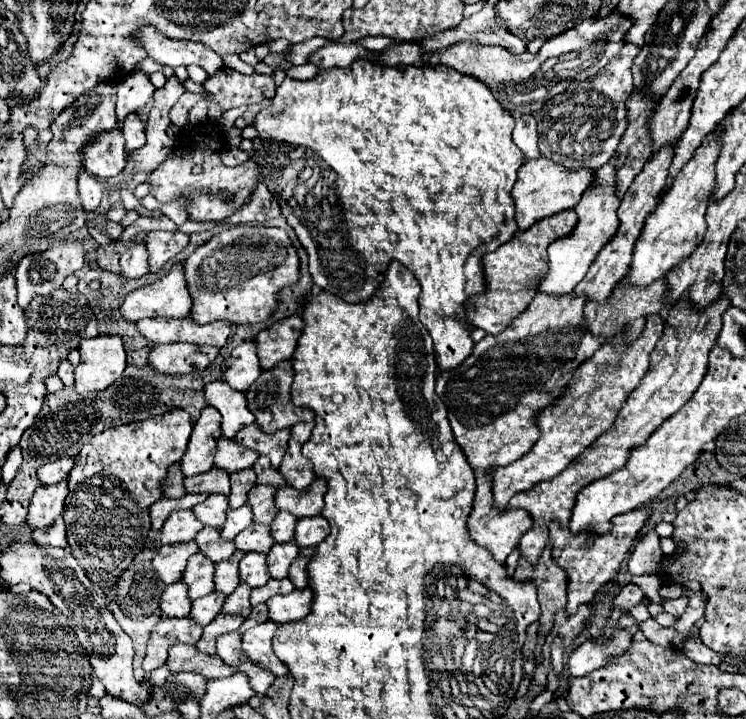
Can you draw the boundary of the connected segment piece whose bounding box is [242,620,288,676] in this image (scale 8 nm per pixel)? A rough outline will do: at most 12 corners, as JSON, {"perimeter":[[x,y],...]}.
{"perimeter":[[270,620],[244,632],[242,648],[274,676],[288,674],[272,650],[278,624]]}

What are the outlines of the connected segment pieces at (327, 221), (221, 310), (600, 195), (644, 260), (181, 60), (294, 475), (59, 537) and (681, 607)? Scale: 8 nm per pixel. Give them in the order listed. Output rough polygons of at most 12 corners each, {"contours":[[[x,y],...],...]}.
{"contours":[[[284,78],[252,160],[350,304],[392,260],[440,372],[526,156],[490,90]],[[240,224],[186,260],[198,324],[264,322],[300,280],[280,228]],[[616,158],[594,172],[540,292],[572,292],[618,232]],[[702,140],[648,216],[622,282],[646,286],[706,234],[718,148]],[[142,28],[136,42],[170,68],[196,64],[208,74],[222,58],[204,44]],[[314,422],[292,428],[280,472],[292,488],[306,488],[316,478],[302,444]],[[62,520],[50,528],[34,528],[38,544],[66,548],[66,528]],[[688,598],[666,600],[664,610],[672,616],[682,616]]]}

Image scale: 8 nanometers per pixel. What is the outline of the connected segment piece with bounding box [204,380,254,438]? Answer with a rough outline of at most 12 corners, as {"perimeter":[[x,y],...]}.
{"perimeter":[[224,380],[210,382],[204,396],[222,414],[222,436],[254,424],[244,392]]}

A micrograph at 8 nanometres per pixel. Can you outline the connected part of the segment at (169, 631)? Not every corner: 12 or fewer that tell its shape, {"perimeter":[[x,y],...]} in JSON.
{"perimeter":[[186,618],[154,626],[142,668],[150,674],[178,642],[196,644],[202,626]]}

